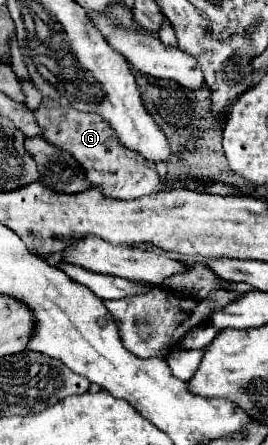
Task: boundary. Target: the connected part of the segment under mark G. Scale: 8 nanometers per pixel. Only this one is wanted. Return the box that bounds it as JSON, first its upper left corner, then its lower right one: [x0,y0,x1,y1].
[35,99,167,199]

